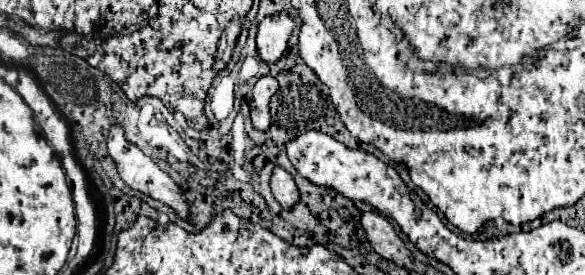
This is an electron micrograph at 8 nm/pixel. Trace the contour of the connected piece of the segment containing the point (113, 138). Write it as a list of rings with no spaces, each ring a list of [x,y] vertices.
[[[112,125],[112,127],[110,127],[110,135],[108,135],[108,155],[114,159],[114,163],[116,163],[116,167],[118,167],[118,173],[120,173],[120,177],[122,177],[122,181],[124,181],[126,185],[130,185],[130,187],[136,189],[136,191],[142,191],[142,193],[150,195],[150,197],[156,199],[156,201],[162,201],[164,205],[172,207],[182,219],[188,219],[188,209],[190,209],[190,207],[188,207],[188,203],[186,203],[186,199],[184,199],[180,187],[178,187],[178,185],[172,181],[172,177],[170,177],[168,173],[164,173],[150,157],[146,157],[136,145],[132,145],[132,143],[126,139],[124,129],[122,129],[120,125]]]

